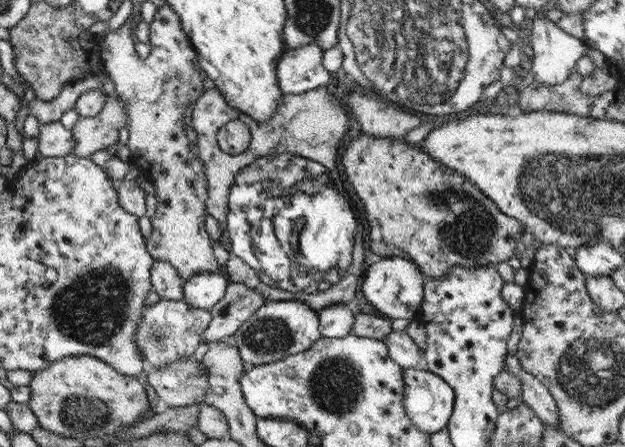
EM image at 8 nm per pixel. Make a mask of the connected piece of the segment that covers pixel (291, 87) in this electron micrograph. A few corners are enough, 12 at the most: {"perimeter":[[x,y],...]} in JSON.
{"perimeter":[[307,43],[276,61],[282,95],[326,85],[323,51]]}

